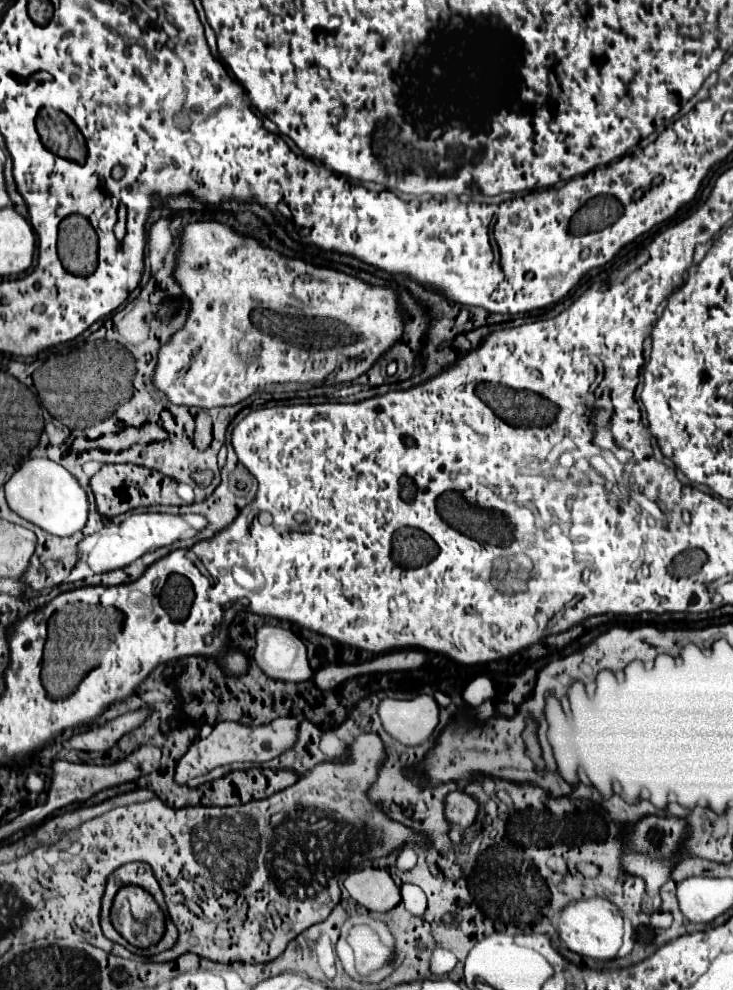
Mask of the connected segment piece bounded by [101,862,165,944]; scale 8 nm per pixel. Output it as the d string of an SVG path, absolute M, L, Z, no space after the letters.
M131 862L131 864L123 864L121 868L117 868L109 880L107 880L107 888L105 888L105 894L103 894L103 908L101 908L101 920L103 920L103 930L105 930L105 936L113 942L119 942L119 944L127 944L123 942L123 938L119 938L119 934L115 932L113 926L107 926L111 922L109 920L109 910L111 910L111 902L117 894L117 890L121 890L123 886L143 886L143 890L147 890L155 902L165 910L165 902L163 902L163 892L159 888L159 882L151 870L151 866L147 866L147 862Z

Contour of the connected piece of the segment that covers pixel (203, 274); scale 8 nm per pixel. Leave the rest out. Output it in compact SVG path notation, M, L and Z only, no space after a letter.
M199 220L193 224L187 224L185 228L179 230L179 252L175 258L175 270L173 278L179 284L181 292L185 298L189 298L189 314L185 324L161 346L157 366L153 372L153 384L155 388L165 394L165 398L171 404L177 406L195 406L195 408L217 408L217 406L233 406L257 390L267 390L267 392L291 392L310 389L317 386L337 386L341 382L351 382L357 380L361 374L365 374L399 338L403 338L403 322L405 322L405 310L403 304L399 302L399 294L391 286L371 286L363 282L357 276L339 272L339 270L329 270L323 266L315 266L303 260L287 258L257 238L247 238L233 230L231 226L225 226L215 220Z

